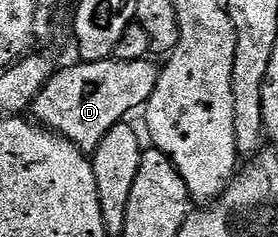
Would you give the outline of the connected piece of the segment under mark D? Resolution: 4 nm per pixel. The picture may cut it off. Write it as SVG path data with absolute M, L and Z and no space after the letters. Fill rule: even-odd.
M113 57L93 63L76 61L73 67L53 70L50 81L33 101L31 114L36 114L39 126L70 140L79 151L94 152L114 125L125 122L131 111L139 112L147 104L160 76L160 67L152 62L151 58L122 61Z

